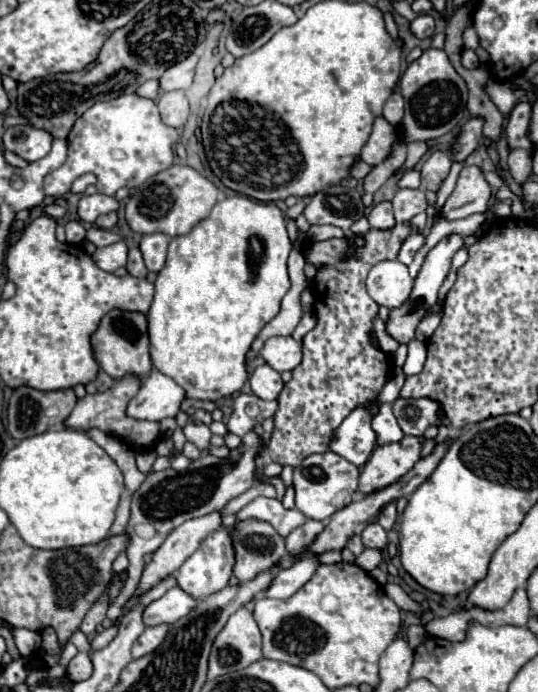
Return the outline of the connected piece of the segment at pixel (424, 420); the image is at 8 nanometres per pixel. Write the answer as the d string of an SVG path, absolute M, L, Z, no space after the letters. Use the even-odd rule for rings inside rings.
M396 399L392 411L398 419L398 425L408 435L422 435L426 427L440 425L438 421L440 405L432 399Z

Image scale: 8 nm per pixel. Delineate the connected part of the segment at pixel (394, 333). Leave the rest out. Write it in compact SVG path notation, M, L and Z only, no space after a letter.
M450 235L450 237L442 239L442 241L428 253L428 257L426 257L426 261L424 261L424 265L422 265L418 277L414 279L414 287L412 287L410 297L408 297L400 307L396 307L396 309L392 309L392 311L388 313L386 333L388 333L392 339L396 339L398 343L408 343L408 341L414 339L414 331L416 331L418 323L428 315L430 307L438 301L438 291L440 291L442 281L446 279L446 275L448 275L448 271L450 271L452 257L454 257L454 253L456 253L462 245L464 245L464 239L462 239L460 235Z

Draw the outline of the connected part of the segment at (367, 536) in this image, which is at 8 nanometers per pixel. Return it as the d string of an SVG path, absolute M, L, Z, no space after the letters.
M370 523L364 531L362 531L362 543L364 547L372 547L372 549L386 549L388 545L388 537L386 531L378 525L378 523Z

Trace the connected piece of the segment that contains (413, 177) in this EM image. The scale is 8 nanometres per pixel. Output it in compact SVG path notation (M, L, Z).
M410 169L410 171L404 171L396 183L400 189L418 189L420 185L420 173L416 169Z

